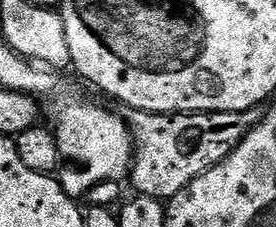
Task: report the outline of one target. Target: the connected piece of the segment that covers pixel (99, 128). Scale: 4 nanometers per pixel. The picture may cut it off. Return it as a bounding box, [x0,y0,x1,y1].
[54,101,134,199]

